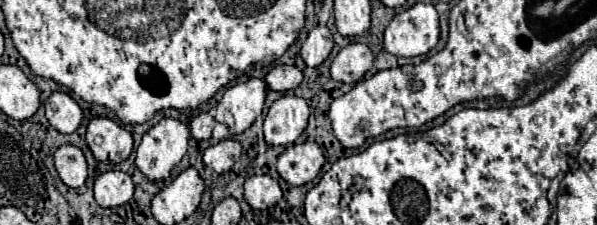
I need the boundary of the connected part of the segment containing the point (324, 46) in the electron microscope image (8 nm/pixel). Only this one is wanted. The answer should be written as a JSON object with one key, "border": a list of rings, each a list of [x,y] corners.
{"border":[[[318,25],[308,33],[300,55],[302,55],[302,59],[304,59],[304,63],[308,67],[318,67],[320,63],[326,61],[326,57],[332,51],[332,47],[334,47],[332,33],[328,31],[328,27],[320,27]]]}

